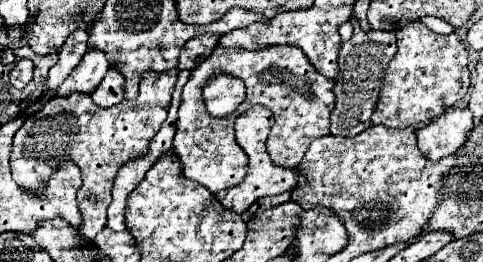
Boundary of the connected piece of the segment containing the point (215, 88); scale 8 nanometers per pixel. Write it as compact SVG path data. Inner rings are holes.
M214 74L204 86L202 86L202 98L206 102L206 108L214 116L226 116L236 110L236 106L245 99L246 88L240 78L234 78L230 74Z

